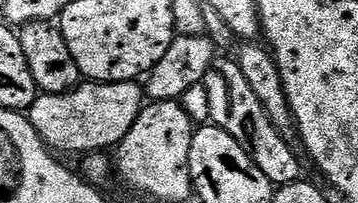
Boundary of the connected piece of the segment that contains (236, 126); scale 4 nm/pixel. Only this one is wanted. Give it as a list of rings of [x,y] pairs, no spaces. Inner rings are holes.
[[[220,56],[214,63],[215,73],[220,73],[224,86],[228,89],[228,122],[226,129],[238,144],[242,144],[244,151],[262,168],[263,174],[272,181],[273,187],[289,186],[291,182],[301,181],[300,162],[296,159],[293,147],[280,135],[278,128],[270,124],[270,116],[266,116],[266,108],[254,96],[246,76],[242,76],[242,68],[238,68],[235,57]]]

